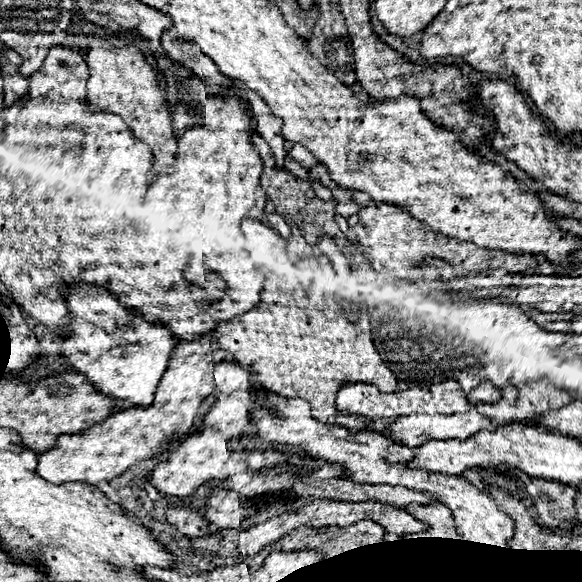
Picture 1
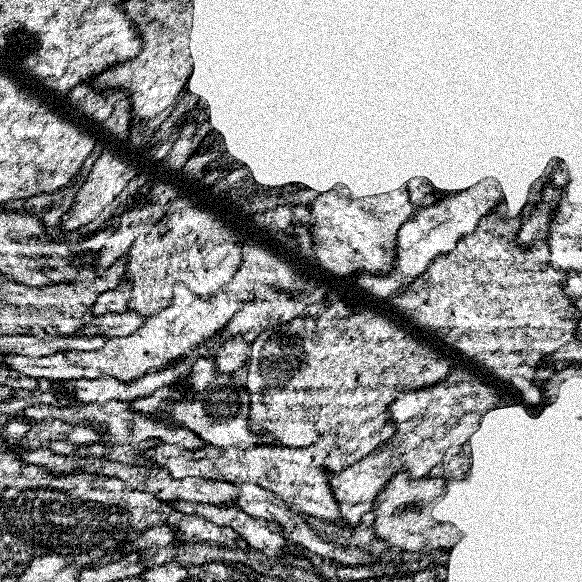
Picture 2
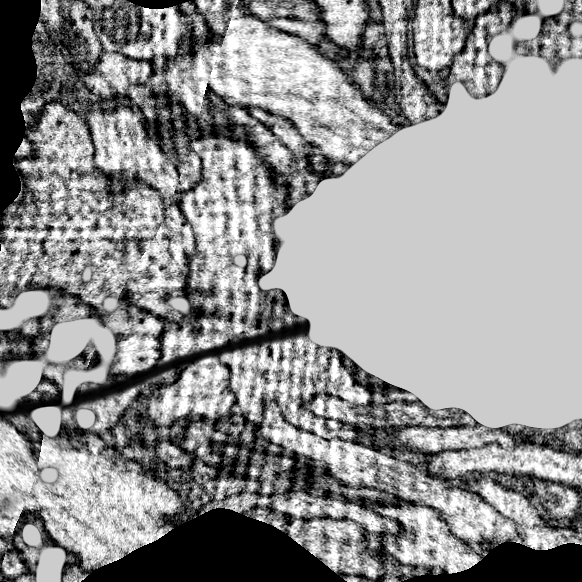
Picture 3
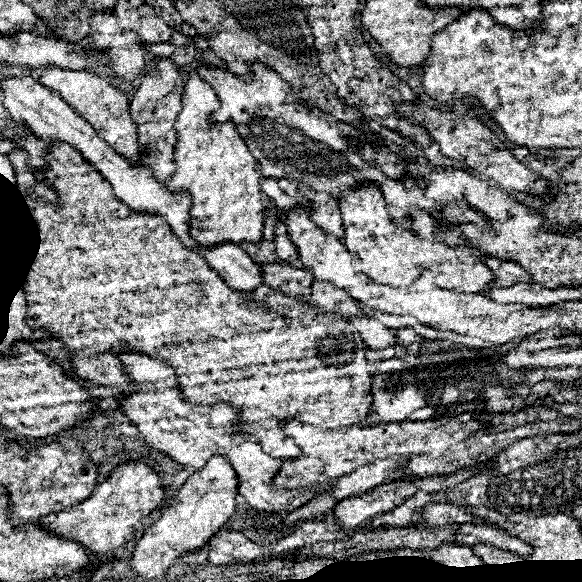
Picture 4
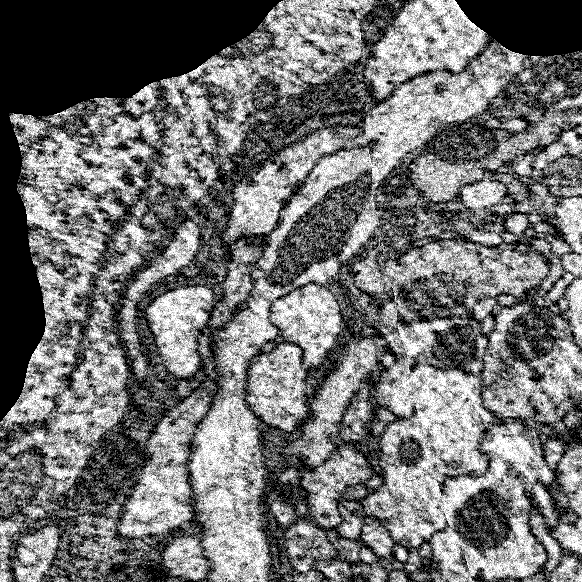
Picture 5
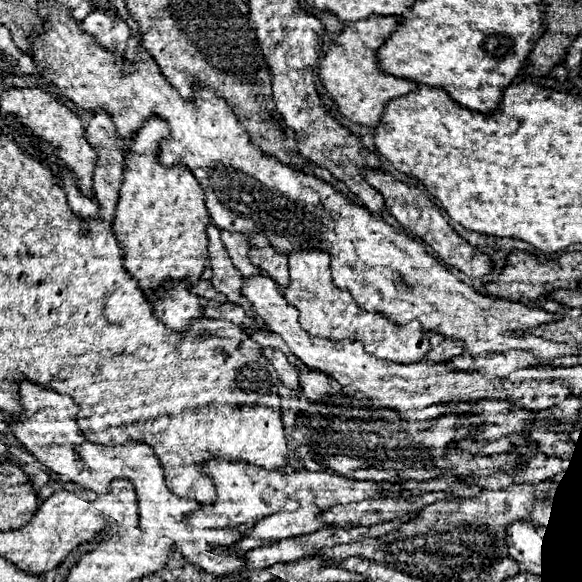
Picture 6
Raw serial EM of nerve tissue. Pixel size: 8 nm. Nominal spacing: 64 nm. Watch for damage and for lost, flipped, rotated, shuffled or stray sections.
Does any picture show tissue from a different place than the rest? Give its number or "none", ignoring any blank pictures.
5

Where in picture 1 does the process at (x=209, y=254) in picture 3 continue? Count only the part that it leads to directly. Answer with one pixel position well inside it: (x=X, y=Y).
(x=209, y=179)

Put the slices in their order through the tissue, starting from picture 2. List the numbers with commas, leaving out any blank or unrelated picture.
2, 4, 6, 1, 3

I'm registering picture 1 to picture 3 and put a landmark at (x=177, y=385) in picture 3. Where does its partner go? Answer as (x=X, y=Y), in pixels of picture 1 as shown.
(x=190, y=437)

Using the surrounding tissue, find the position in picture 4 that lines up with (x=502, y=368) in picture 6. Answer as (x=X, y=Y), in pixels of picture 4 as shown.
(x=580, y=295)

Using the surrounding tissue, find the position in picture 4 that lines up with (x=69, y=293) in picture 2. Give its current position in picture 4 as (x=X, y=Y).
(x=544, y=251)

